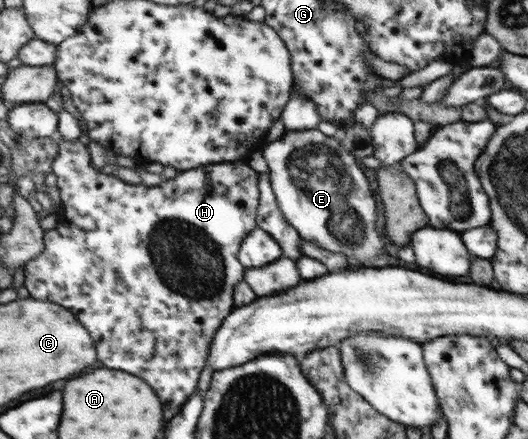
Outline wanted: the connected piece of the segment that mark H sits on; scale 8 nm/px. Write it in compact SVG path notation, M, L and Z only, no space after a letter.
M57 132L56 135L59 144L59 155L58 158L55 158L53 167L54 174L57 177L56 186L58 187L60 192L60 199L63 200L64 204L64 216L66 216L66 220L70 222L72 230L76 230L76 232L78 232L78 230L82 230L82 232L86 232L86 234L90 234L90 232L92 232L92 240L96 240L94 236L96 236L96 234L100 234L100 238L96 240L96 246L98 246L98 248L102 248L102 250L106 250L106 252L76 252L76 254L72 254L72 256L70 256L72 260L60 260L60 264L58 264L58 266L60 266L60 268L64 268L64 270L68 268L68 270L72 270L72 272L74 272L74 270L80 270L80 274L82 274L82 276L80 276L80 274L78 274L78 276L54 276L54 274L52 274L52 270L50 270L50 252L48 252L48 248L46 248L44 252L40 253L40 256L38 256L38 258L34 258L30 260L30 262L27 262L25 264L25 288L28 290L30 296L34 298L50 300L52 302L57 302L58 304L65 306L68 310L71 310L70 312L72 312L72 314L74 314L74 316L76 316L78 320L81 320L84 323L86 325L86 328L93 334L94 340L97 343L99 361L103 364L104 367L116 370L120 369L129 372L130 374L138 375L140 378L143 378L146 380L146 382L150 383L150 386L154 388L154 391L157 391L157 397L159 398L159 401L162 402L163 414L167 418L165 420L165 422L167 423L168 419L172 418L174 414L176 414L180 410L181 406L184 405L185 400L190 396L190 394L193 393L193 390L196 388L197 381L201 376L201 370L204 369L206 365L206 357L208 356L208 347L210 341L212 340L214 334L217 333L218 327L221 326L222 320L224 320L224 318L226 318L226 316L230 314L231 310L235 308L235 306L233 305L233 292L237 282L243 280L244 270L246 269L241 265L241 262L238 262L237 252L241 246L242 240L244 240L246 236L246 233L249 233L252 229L257 228L256 212L257 206L260 204L260 189L257 186L257 172L254 171L253 168L250 167L245 161L232 163L214 163L210 165L200 165L197 166L197 168L191 170L178 171L173 180L163 179L163 182L156 186L132 185L127 184L126 182L124 182L124 180L120 180L120 178L117 178L115 174L106 176L106 174L102 174L102 172L96 170L96 168L94 168L95 166L92 160L91 152L89 151L87 144L84 144L84 142L80 142L80 140L66 140L61 136L60 132Z

